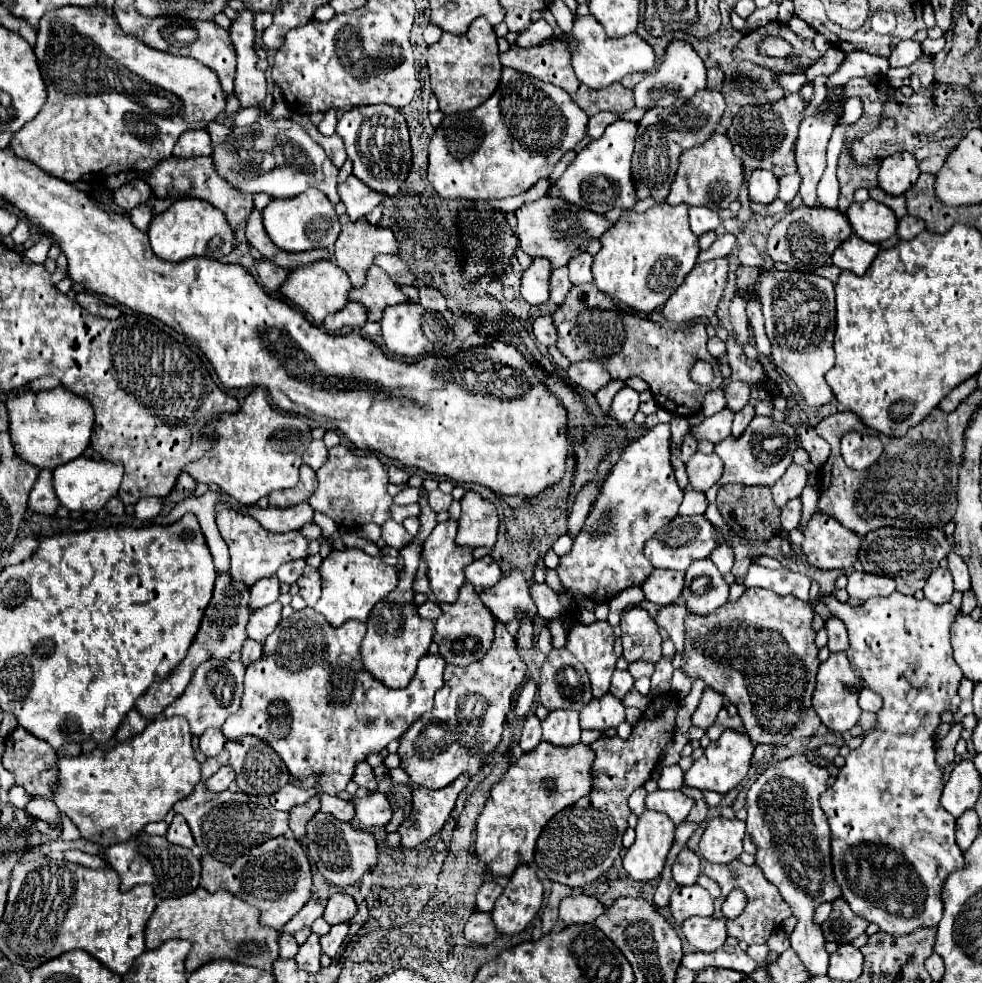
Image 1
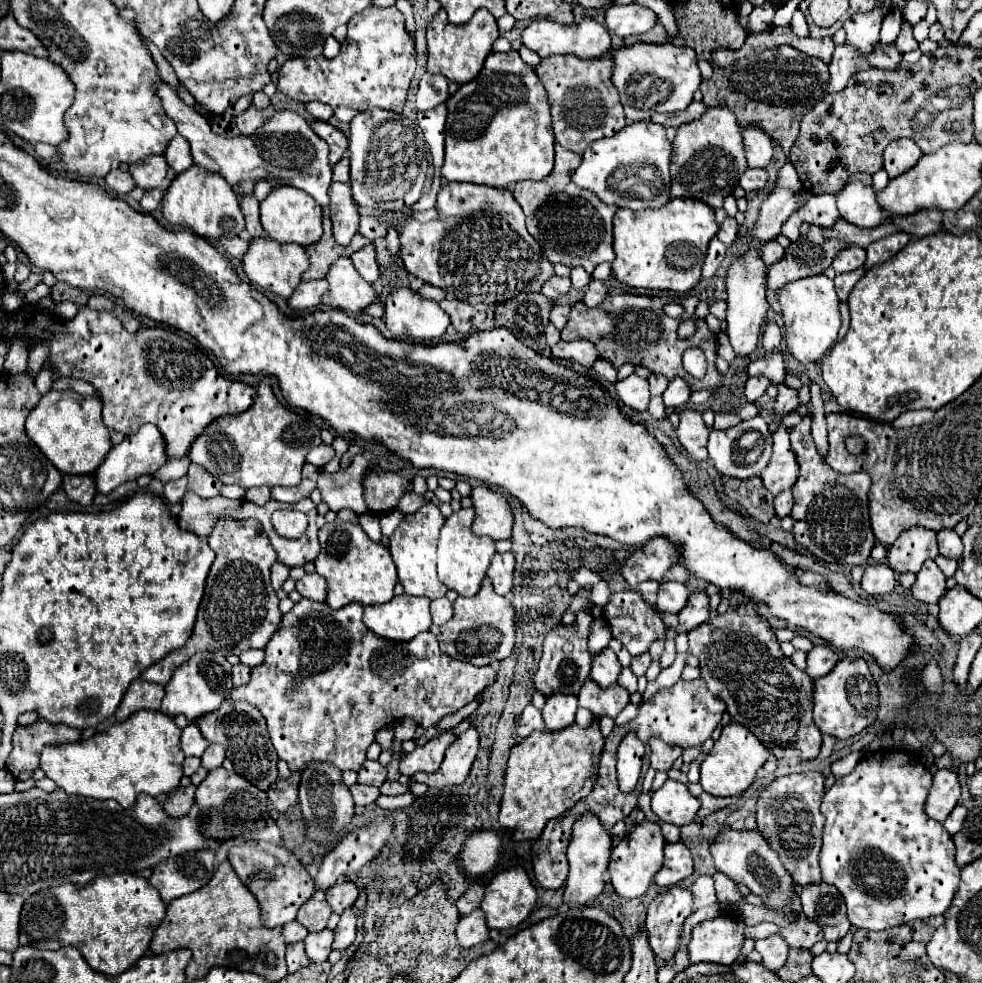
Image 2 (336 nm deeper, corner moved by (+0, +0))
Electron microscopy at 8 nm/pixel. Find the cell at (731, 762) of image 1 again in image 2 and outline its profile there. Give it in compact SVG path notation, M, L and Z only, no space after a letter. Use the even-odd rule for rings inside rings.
M731 722L723 728L721 738L715 742L707 758L701 762L701 786L713 796L735 796L745 792L755 780L757 770L767 762L769 750L739 722Z

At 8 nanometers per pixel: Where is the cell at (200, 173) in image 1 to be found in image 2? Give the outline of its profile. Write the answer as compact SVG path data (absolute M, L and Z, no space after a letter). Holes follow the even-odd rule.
M149 156L145 160L139 160L129 166L129 172L135 184L143 190L151 190L151 188L167 190L171 180L175 178L175 172L167 166L163 156Z

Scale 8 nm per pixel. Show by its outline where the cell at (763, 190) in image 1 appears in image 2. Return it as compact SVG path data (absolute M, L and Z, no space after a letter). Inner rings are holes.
M747 126L747 130L743 130L743 144L747 164L751 168L765 168L769 164L773 156L773 144L771 138L763 134L763 130L759 130L757 126Z

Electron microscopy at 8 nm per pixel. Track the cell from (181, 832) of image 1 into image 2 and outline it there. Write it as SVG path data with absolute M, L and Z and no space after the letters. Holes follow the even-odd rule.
M187 786L187 788L175 788L171 792L165 794L165 812L173 818L181 818L185 816L195 804L195 786Z

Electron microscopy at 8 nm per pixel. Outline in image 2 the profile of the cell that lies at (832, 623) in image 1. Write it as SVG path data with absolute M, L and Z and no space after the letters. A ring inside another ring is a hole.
M815 646L811 652L807 652L807 676L811 680L817 680L825 676L833 666L839 662L839 654L831 646Z

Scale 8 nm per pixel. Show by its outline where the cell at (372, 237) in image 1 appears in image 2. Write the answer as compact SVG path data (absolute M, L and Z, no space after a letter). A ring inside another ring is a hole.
M323 218L323 236L319 238L319 242L313 242L311 246L307 246L307 254L309 254L309 270L307 274L303 274L303 280L317 280L317 278L325 278L329 266L341 258L341 256L351 256L353 252L357 252L359 248L371 244L365 236L355 234L349 246L339 246L333 240L333 232L331 232L331 220Z

